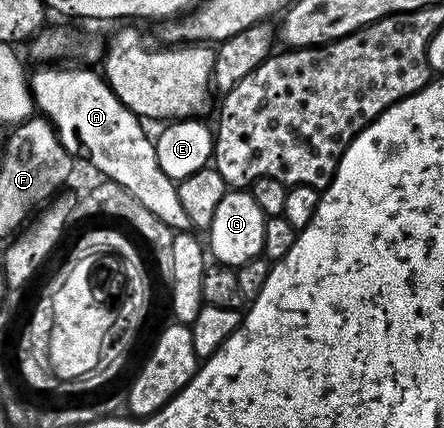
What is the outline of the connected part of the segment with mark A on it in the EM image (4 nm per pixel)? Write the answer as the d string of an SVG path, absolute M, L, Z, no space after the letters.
M40 68L36 75L31 75L30 89L34 99L34 106L43 117L51 122L60 142L66 148L66 152L73 156L79 155L80 146L88 153L90 161L96 165L96 170L109 182L122 184L130 196L138 200L138 204L143 204L145 208L150 208L154 212L157 223L162 227L169 226L172 232L188 232L192 230L189 218L178 200L176 182L158 164L156 155L156 143L144 131L145 123L118 96L113 92L111 86L99 73L92 70L52 70L56 68Z

